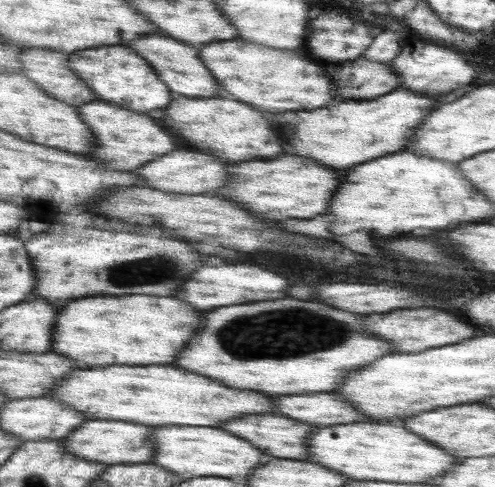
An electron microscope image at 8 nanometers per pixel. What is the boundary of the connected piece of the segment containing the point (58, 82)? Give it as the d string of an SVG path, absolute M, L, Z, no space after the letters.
M31 48L22 55L23 73L41 84L49 94L67 103L85 105L99 100L97 92L71 67L67 52L51 48Z

